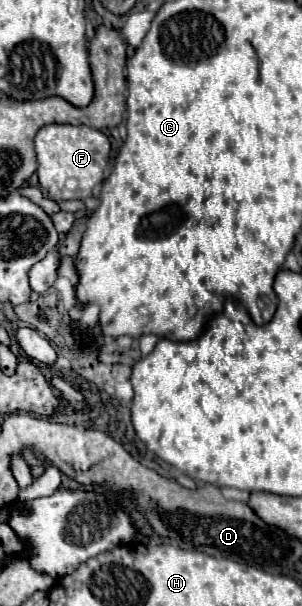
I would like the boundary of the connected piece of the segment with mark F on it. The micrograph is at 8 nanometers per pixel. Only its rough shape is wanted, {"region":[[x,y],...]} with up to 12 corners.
{"region":[[46,125],[36,173],[54,199],[104,181],[110,141],[88,125]]}

